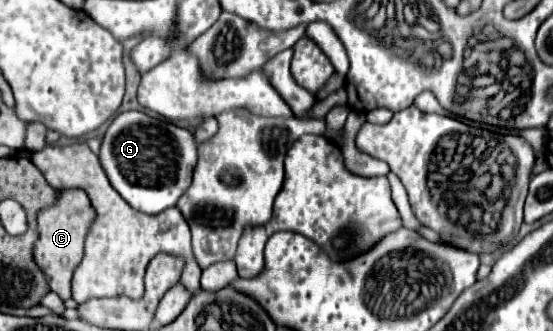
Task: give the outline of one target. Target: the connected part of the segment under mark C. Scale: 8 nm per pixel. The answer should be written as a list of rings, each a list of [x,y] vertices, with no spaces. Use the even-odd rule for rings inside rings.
[[[56,190],[58,200],[40,210],[38,214],[38,240],[36,246],[32,248],[36,264],[44,274],[48,274],[48,284],[50,290],[56,292],[62,300],[70,298],[70,278],[74,268],[80,264],[84,256],[84,234],[88,232],[90,222],[94,220],[94,212],[90,206],[88,196],[84,190]]]

